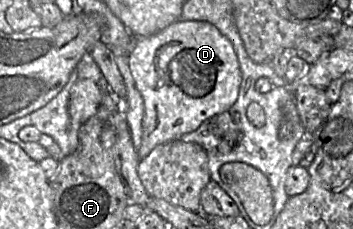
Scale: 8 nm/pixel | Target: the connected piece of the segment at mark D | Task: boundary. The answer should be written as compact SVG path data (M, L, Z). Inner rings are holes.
M179 20L154 35L148 37L139 37L139 39L136 40L132 45L132 49L128 56L128 64L136 87L140 92L144 102L142 142L140 147L137 148L140 160L148 156L156 146L174 140L180 140L182 135L195 131L205 120L229 110L238 98L241 84L241 70L236 52L229 39L224 36L214 25L208 22Z

